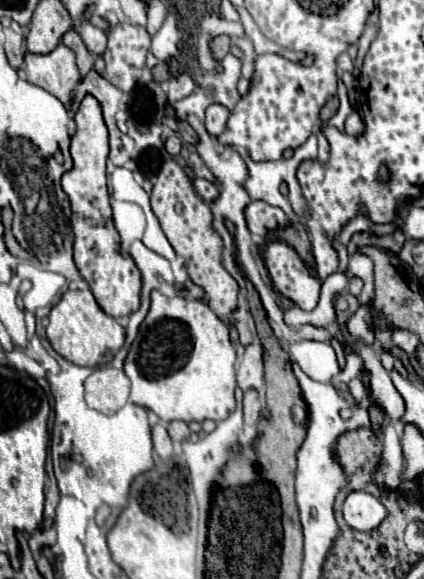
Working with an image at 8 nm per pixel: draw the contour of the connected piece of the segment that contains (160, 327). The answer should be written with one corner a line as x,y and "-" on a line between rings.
152,290
150,298
152,298
152,304
150,304
148,316
140,324
138,336
132,342
128,356
124,360
124,370
132,380
130,402
156,412
158,418
164,422
172,422
172,420
202,422
206,418
220,422
228,418
228,414
236,406
236,400
234,400
236,352
228,336
228,326
202,300
190,300
182,296
168,298
158,290

